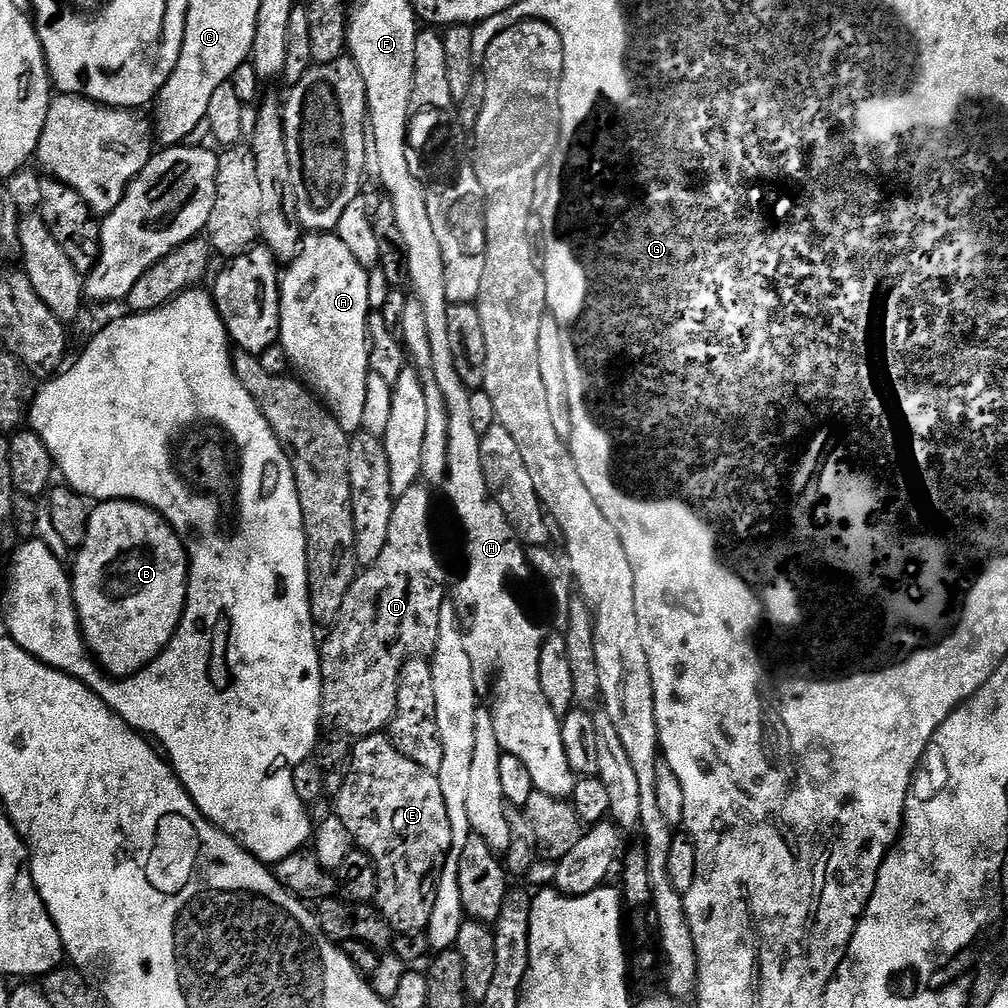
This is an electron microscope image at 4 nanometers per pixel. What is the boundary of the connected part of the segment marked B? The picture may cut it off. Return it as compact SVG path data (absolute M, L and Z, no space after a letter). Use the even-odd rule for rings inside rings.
M106 500L97 503L88 514L88 529L84 545L75 553L76 565L71 565L72 597L76 603L76 613L80 619L80 632L84 636L84 642L88 645L88 651L92 653L97 664L109 677L123 678L132 676L149 664L159 652L172 640L180 619L184 613L184 603L188 597L188 551L184 549L184 541L180 535L168 525L168 521L153 508L147 508L145 504L138 504L134 500Z

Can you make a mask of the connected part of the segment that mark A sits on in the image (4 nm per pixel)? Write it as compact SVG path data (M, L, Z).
M318 232L315 234L305 235L301 245L300 252L296 255L296 259L291 261L287 270L283 273L280 281L280 338L278 344L285 348L288 355L289 365L296 368L295 375L315 395L321 404L331 412L332 416L342 426L342 430L349 434L355 434L362 429L362 414L366 407L366 382L370 371L370 350L368 338L368 318L373 311L371 298L369 295L370 282L368 281L369 269L362 266L362 262L358 262L358 258L354 258L354 254L350 254L350 249L346 247L346 242L342 242L342 238L331 232Z

